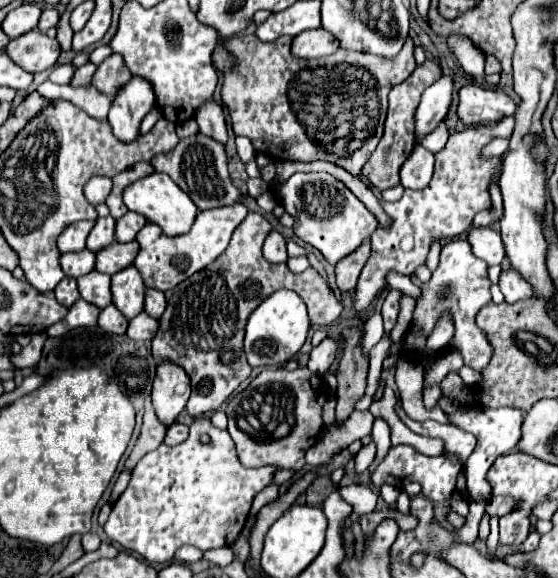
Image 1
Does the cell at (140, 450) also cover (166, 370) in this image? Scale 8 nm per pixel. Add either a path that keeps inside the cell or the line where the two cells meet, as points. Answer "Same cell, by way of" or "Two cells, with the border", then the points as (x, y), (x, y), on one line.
Two cells, with the border (150, 397), (152, 398), (152, 403), (155, 412), (159, 417), (159, 420), (161, 420), (161, 422), (164, 422), (168, 427)

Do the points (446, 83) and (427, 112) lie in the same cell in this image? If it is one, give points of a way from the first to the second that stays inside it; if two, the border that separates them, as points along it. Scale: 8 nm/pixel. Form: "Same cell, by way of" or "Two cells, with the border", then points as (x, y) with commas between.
Same cell, by way of (431, 97)

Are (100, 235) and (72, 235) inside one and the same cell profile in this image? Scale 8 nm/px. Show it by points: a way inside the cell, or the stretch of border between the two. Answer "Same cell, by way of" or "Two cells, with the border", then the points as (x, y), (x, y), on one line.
Two cells, with the border (86, 249), (86, 239), (89, 235), (89, 232), (93, 229), (95, 221)

